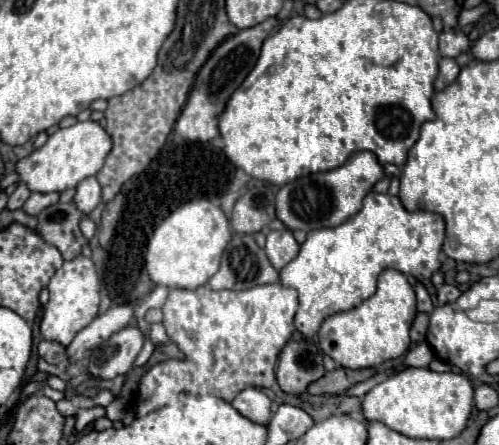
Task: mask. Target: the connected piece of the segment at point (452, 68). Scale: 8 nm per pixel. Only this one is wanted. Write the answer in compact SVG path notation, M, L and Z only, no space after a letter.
M442 57L440 59L440 73L438 73L438 79L436 79L436 89L440 91L446 85L450 85L458 77L458 73L460 73L458 63L454 59L450 59L450 57Z

